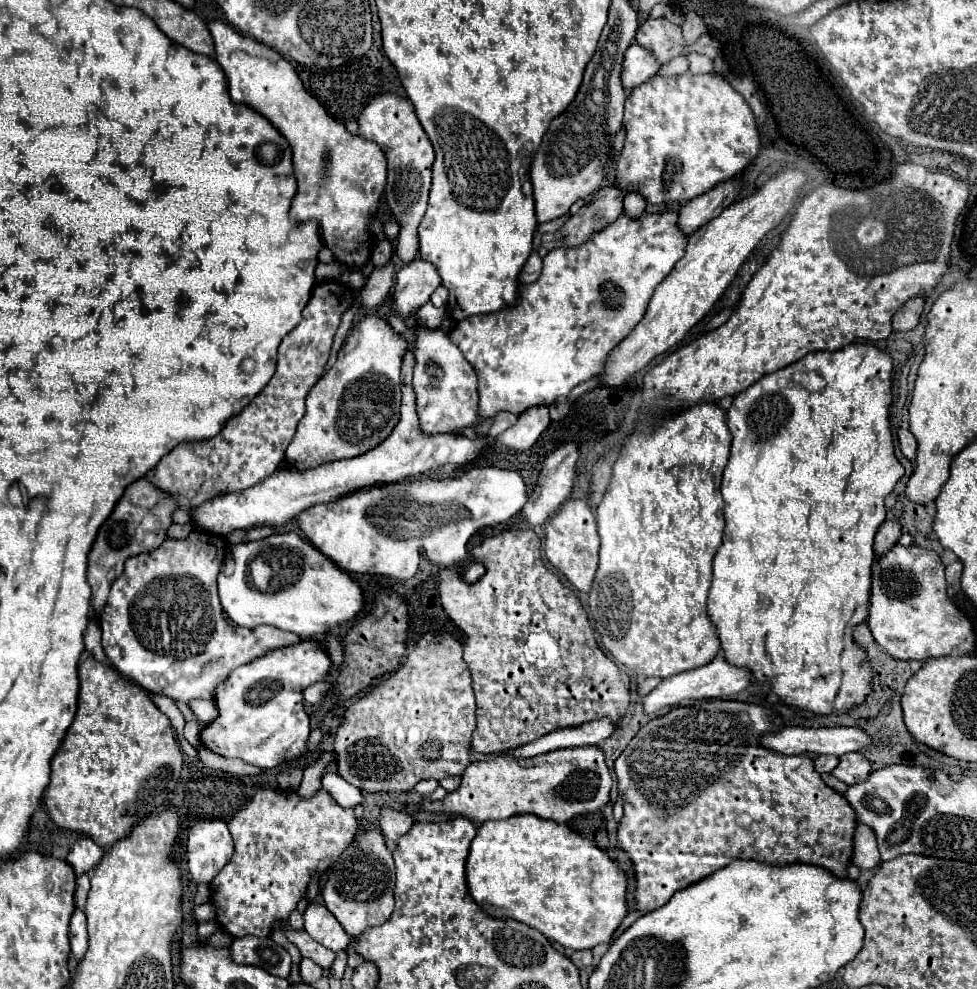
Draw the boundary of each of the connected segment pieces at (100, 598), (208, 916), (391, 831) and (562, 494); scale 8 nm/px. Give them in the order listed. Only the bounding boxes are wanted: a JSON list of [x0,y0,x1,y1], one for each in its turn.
[[87,478,177,616],[195,901,215,923],[379,808,413,840],[521,442,579,524]]

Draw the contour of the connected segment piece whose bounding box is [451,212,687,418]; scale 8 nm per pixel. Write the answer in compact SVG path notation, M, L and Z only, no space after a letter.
M645 212L639 220L631 220L623 214L619 222L595 234L587 246L579 250L551 250L543 258L541 276L533 284L519 286L515 306L461 320L451 332L451 340L475 368L479 416L495 418L499 412L521 414L533 406L549 406L557 398L567 398L577 384L595 378L603 370L609 352L639 324L655 286L671 272L677 260L683 258L685 244L687 238L677 226L675 212Z

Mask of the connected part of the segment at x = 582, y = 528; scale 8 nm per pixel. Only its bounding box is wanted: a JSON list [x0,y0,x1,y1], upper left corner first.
[545,500,599,592]

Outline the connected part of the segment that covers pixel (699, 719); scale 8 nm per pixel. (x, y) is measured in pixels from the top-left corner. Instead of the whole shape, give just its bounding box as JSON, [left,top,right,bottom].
[615,700,857,912]

